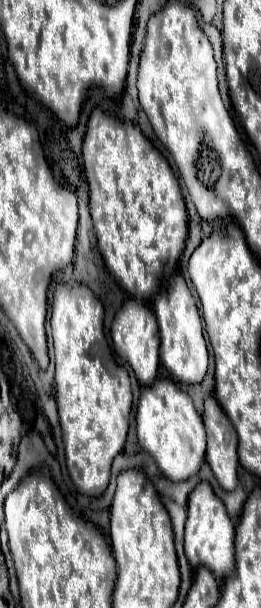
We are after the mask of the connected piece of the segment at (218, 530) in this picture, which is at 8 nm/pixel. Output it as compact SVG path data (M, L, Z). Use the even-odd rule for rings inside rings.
M201 481L189 495L187 501L187 523L185 523L185 555L191 567L207 567L217 579L225 579L235 569L233 557L233 521L227 515L225 505L213 493L207 481Z

